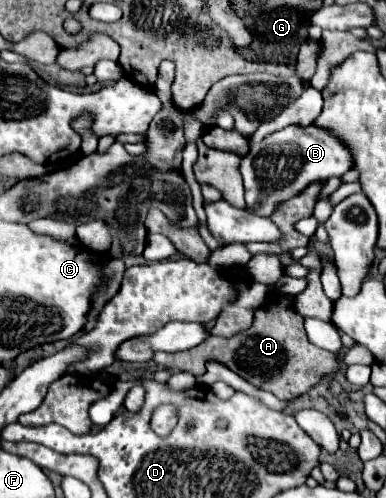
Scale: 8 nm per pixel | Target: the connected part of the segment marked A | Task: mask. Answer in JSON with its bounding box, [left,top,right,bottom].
[154,296,338,400]

